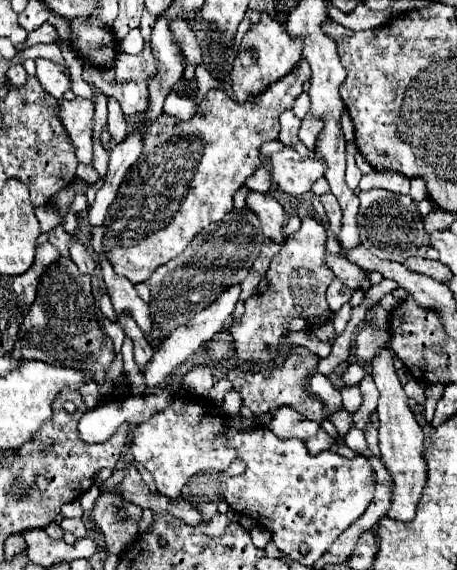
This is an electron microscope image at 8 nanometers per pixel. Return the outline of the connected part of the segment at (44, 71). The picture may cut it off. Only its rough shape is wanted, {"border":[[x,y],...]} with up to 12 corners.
{"border":[[36,59],[36,77],[42,89],[62,99],[72,81],[62,67]]}

